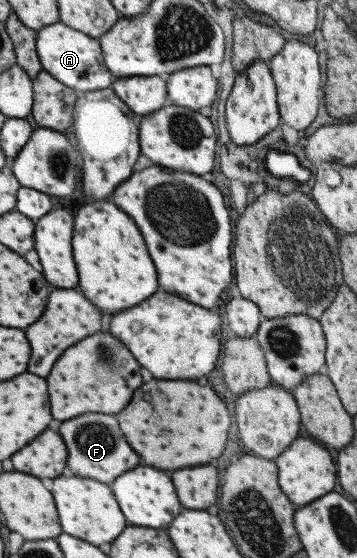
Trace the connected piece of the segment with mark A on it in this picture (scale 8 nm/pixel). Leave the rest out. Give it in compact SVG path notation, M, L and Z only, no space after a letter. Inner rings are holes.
M59 21L35 32L35 53L42 70L77 94L108 88L114 79L104 65L97 39Z

